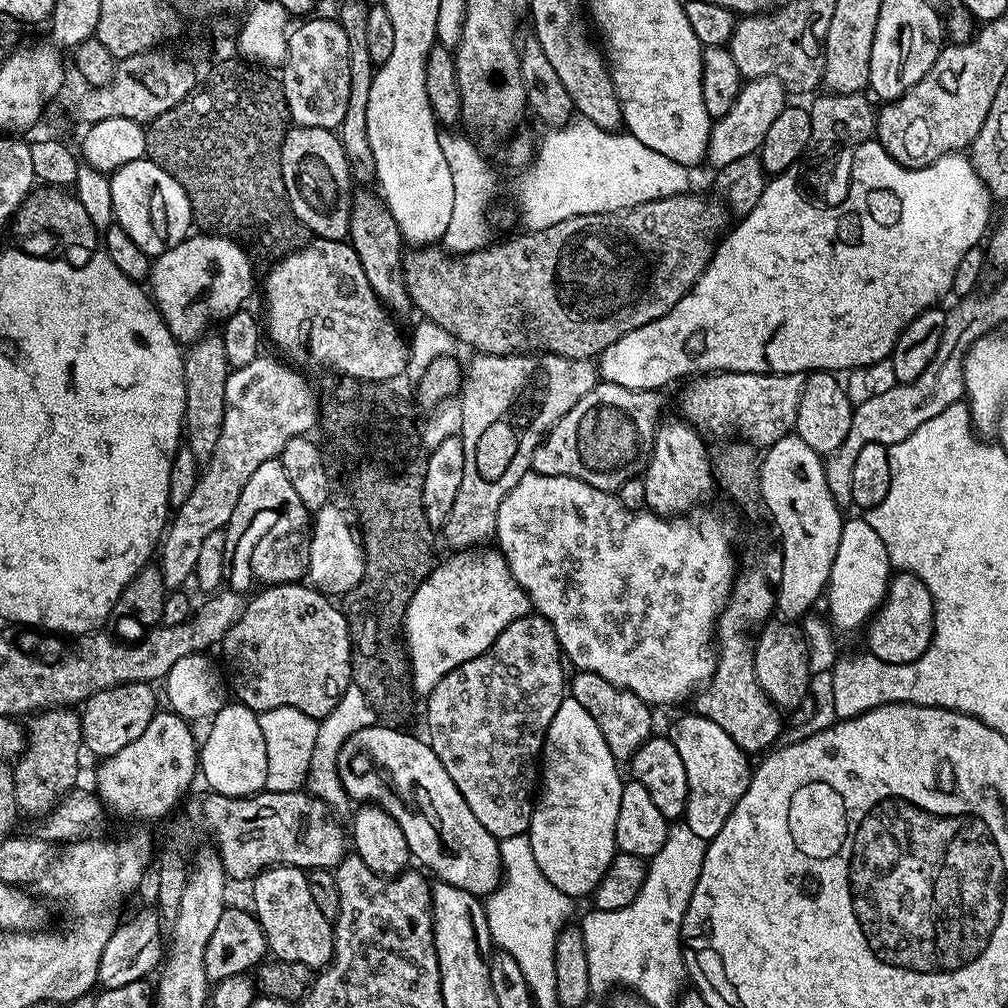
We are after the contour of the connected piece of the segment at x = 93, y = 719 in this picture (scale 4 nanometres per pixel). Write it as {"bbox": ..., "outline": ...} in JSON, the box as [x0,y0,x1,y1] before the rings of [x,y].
{"bbox":[80,682,158,758],"outline":[[[130,682],[98,690],[98,694],[85,700],[80,712],[80,738],[83,747],[87,751],[89,748],[96,758],[103,758],[118,754],[122,746],[130,746],[130,742],[134,742],[134,738],[138,738],[142,730],[146,730],[150,718],[158,711],[154,689],[152,684]]]}

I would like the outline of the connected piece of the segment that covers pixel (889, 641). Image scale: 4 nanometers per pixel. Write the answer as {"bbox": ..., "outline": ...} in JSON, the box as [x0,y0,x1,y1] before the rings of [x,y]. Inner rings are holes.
{"bbox":[866,571,932,664],"outline":[[[897,571],[888,584],[884,603],[866,625],[867,651],[891,664],[909,664],[930,646],[932,641],[932,595],[926,585],[914,574]]]}

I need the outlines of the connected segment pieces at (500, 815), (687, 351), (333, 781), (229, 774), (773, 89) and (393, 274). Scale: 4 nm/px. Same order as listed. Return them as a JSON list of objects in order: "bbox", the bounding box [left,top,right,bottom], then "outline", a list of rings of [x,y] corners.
[{"bbox":[426,614,566,841],"outline":[[[529,614],[518,618],[518,622],[510,622],[478,658],[470,658],[470,662],[462,662],[462,666],[450,670],[426,698],[426,736],[434,754],[438,754],[438,762],[454,778],[454,786],[466,798],[466,806],[474,810],[474,818],[499,841],[525,835],[530,826],[546,730],[554,722],[554,714],[558,714],[558,706],[566,695],[564,668],[560,643],[550,622],[542,615]]]},{"bbox":[599,138,994,390],"outline":[[[875,138],[855,145],[850,154],[856,159],[856,176],[852,176],[852,196],[848,196],[848,204],[844,204],[844,208],[836,208],[836,212],[812,212],[812,208],[804,208],[799,203],[800,196],[794,195],[795,188],[791,174],[787,171],[775,173],[765,183],[758,206],[754,206],[754,210],[750,210],[750,214],[746,214],[737,223],[740,225],[736,229],[733,227],[717,243],[711,262],[704,267],[690,291],[670,311],[662,314],[662,318],[646,322],[646,326],[638,326],[638,330],[630,330],[630,334],[622,334],[618,342],[606,346],[606,350],[600,353],[599,379],[605,384],[617,384],[627,388],[664,390],[667,384],[672,384],[675,380],[683,381],[685,378],[695,378],[701,374],[718,372],[844,374],[851,369],[870,367],[876,362],[889,359],[902,330],[906,330],[906,326],[914,322],[918,314],[922,314],[928,308],[937,307],[941,303],[940,299],[951,293],[954,270],[958,270],[958,262],[962,262],[966,250],[977,247],[989,231],[988,219],[992,216],[994,198],[989,194],[982,178],[978,178],[971,159],[964,154],[943,156],[924,168],[904,168],[894,158],[890,158],[890,154],[886,154],[884,147]]]},{"bbox":[305,685,378,814],"outline":[[[349,685],[346,693],[339,699],[337,706],[323,720],[319,721],[317,741],[314,742],[313,753],[310,754],[310,769],[307,770],[305,789],[316,796],[319,800],[326,802],[338,814],[343,814],[348,806],[351,807],[351,799],[342,786],[340,775],[338,774],[338,754],[345,744],[350,734],[357,733],[358,730],[369,728],[370,725],[377,723],[378,714],[368,699],[362,694],[360,687]]]},{"bbox":[198,702,266,796],"outline":[[[228,702],[224,708],[210,720],[208,733],[202,736],[198,748],[198,772],[209,784],[211,791],[218,796],[255,796],[265,791],[266,782],[266,738],[262,738],[262,726],[257,712],[250,710],[245,704]]]},{"bbox":[707,76,786,170],"outline":[[[763,76],[748,80],[741,87],[734,106],[730,106],[728,113],[713,123],[708,139],[707,163],[712,163],[713,169],[719,170],[730,162],[738,162],[738,158],[759,153],[760,143],[766,138],[766,130],[770,130],[774,118],[778,118],[778,114],[782,114],[786,107],[784,96],[786,97],[786,89],[778,78]]]},{"bbox":[347,191,414,318],"outline":[[[357,191],[353,195],[352,209],[348,211],[350,230],[347,239],[362,262],[362,270],[366,270],[366,282],[370,282],[374,294],[393,317],[401,318],[400,316],[406,315],[408,311],[411,313],[414,308],[404,277],[406,241],[390,210],[384,207],[383,199],[375,191],[372,192]]]}]

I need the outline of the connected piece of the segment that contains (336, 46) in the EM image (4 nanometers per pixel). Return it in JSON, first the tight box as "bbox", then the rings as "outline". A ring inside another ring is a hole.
{"bbox":[278,16,350,130],"outline":[[[315,16],[301,19],[297,23],[300,25],[289,31],[288,53],[278,79],[284,88],[293,125],[336,130],[342,118],[346,118],[346,106],[350,102],[350,42],[339,19],[323,20]]]}

